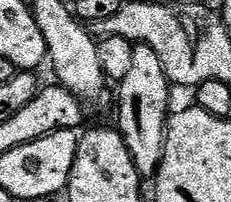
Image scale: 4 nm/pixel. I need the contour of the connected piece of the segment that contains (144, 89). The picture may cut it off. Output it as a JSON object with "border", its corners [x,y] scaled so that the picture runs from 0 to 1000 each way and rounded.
{"border":[[[606,213],[580,218],[550,371],[532,371],[502,441],[502,634],[606,871],[628,886],[658,881],[680,832],[697,822],[697,752],[714,738],[714,604],[740,574],[740,535],[732,540],[740,406],[706,351],[706,312],[688,312],[688,272],[671,272],[654,233]]]}

